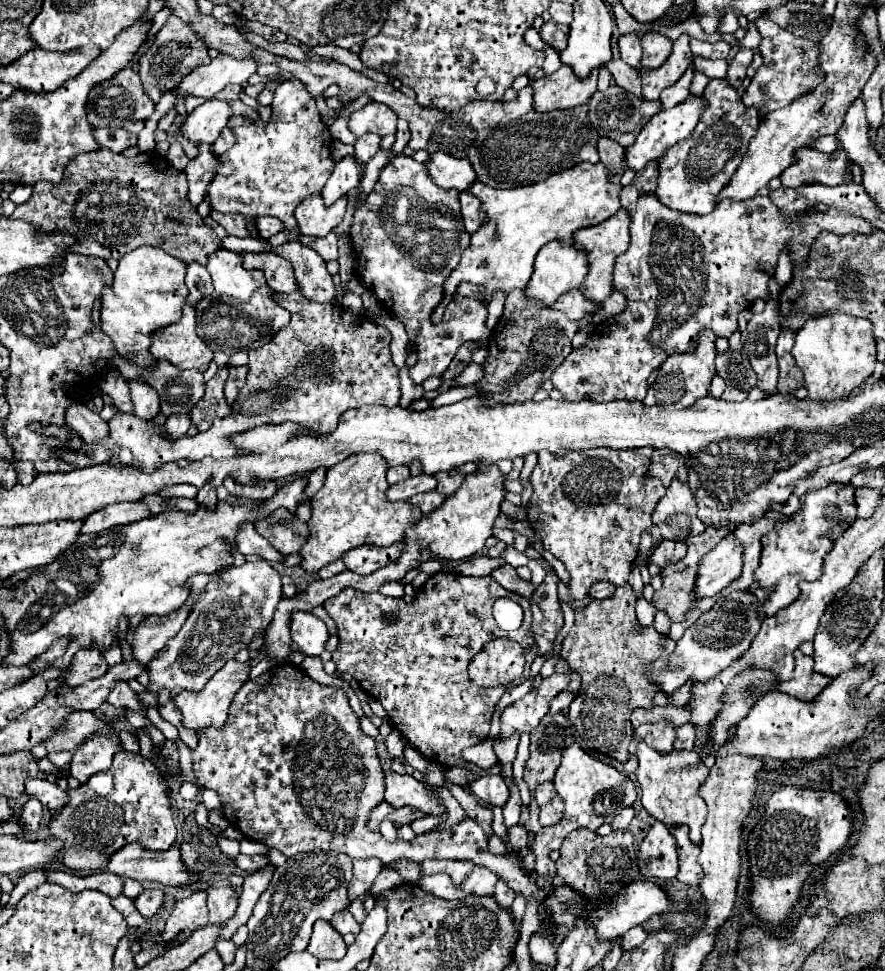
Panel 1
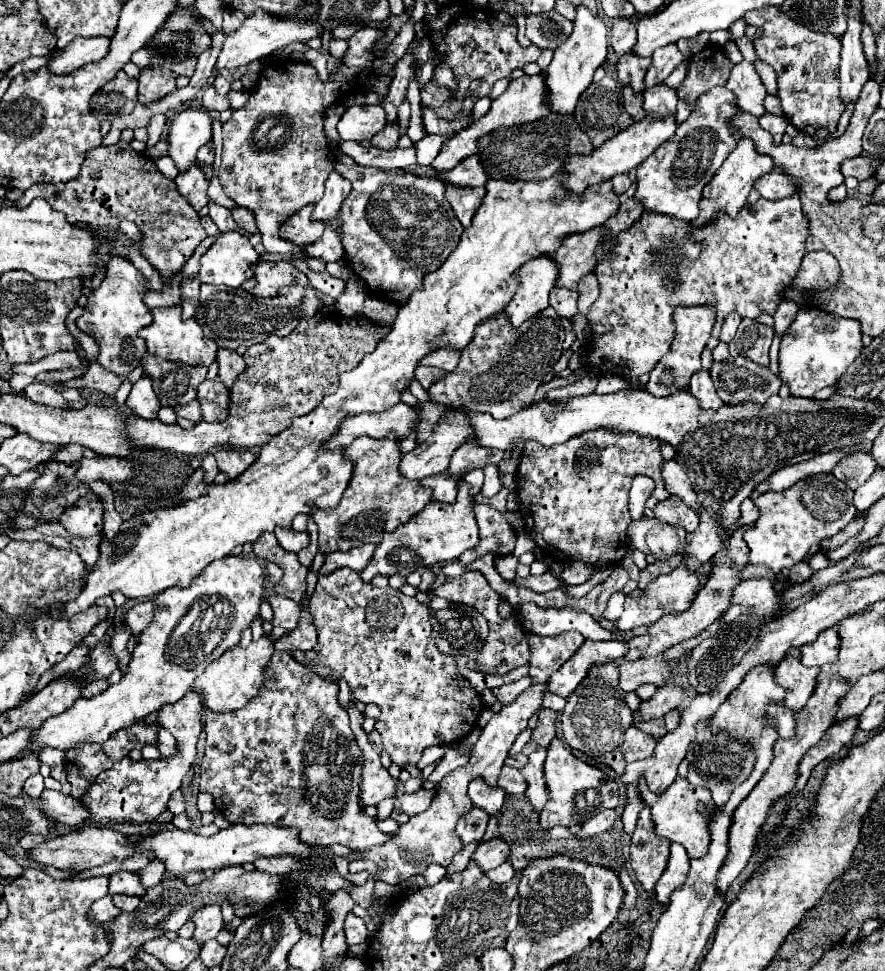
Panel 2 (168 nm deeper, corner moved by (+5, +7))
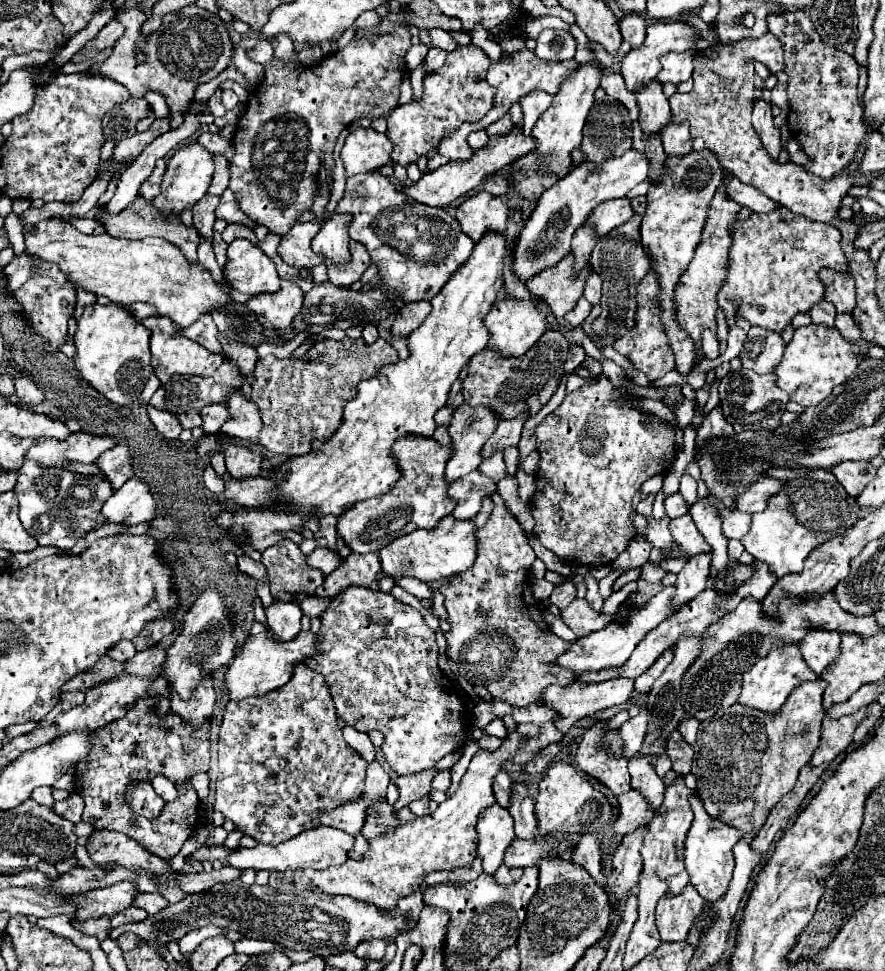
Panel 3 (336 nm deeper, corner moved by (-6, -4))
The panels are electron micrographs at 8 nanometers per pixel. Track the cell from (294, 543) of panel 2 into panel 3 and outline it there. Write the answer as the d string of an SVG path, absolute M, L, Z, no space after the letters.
M317 547L313 553L307 555L307 565L321 569L325 575L329 575L335 567L339 567L339 563L341 563L341 557L329 551L327 547Z

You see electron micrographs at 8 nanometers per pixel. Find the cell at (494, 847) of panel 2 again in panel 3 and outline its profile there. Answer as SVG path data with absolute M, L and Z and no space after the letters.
M549 837L543 841L543 843L531 843L531 841L523 841L523 839L515 839L507 853L505 853L505 859L503 863L507 867L531 867L531 865L537 865L537 861L543 857L543 855L553 855L557 853L557 845L555 841L551 841Z

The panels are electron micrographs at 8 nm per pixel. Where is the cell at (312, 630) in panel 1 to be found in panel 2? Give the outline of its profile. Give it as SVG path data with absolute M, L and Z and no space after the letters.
M270 594L268 598L274 618L272 618L272 626L282 626L286 630L294 630L300 618L300 608L294 600L288 600L286 596L280 594Z

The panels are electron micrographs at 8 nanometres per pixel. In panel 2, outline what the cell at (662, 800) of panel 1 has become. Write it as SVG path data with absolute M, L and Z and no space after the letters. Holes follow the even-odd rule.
M640 778L640 794L652 810L652 820L656 824L658 836L662 836L670 842L682 844L690 858L700 858L700 856L704 856L704 852L708 852L708 844L710 844L708 812L712 812L712 808L714 808L714 802L712 802L708 788L696 788L696 786L690 786L688 780L676 780L662 796L656 796L654 792L648 790L644 778ZM700 804L706 806L704 812L698 810Z

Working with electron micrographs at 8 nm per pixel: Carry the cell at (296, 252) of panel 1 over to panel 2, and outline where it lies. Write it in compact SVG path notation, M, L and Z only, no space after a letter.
M360 28L348 40L350 46L344 58L338 62L336 74L330 74L328 82L320 82L316 68L308 62L276 60L274 64L266 64L264 70L260 72L260 80L256 88L250 90L250 98L244 104L244 108L232 112L232 118L222 126L224 152L222 152L222 166L220 166L220 182L228 198L232 198L238 206L244 206L254 214L266 252L292 254L292 260L298 260L298 254L302 250L278 236L280 224L284 222L284 216L296 214L306 204L316 204L324 194L324 182L328 174L334 170L334 154L330 152L324 131L324 112L342 98L344 90L362 88L366 84L366 78L370 78L372 64L376 60L374 46L382 38L384 38L384 32L380 30Z

